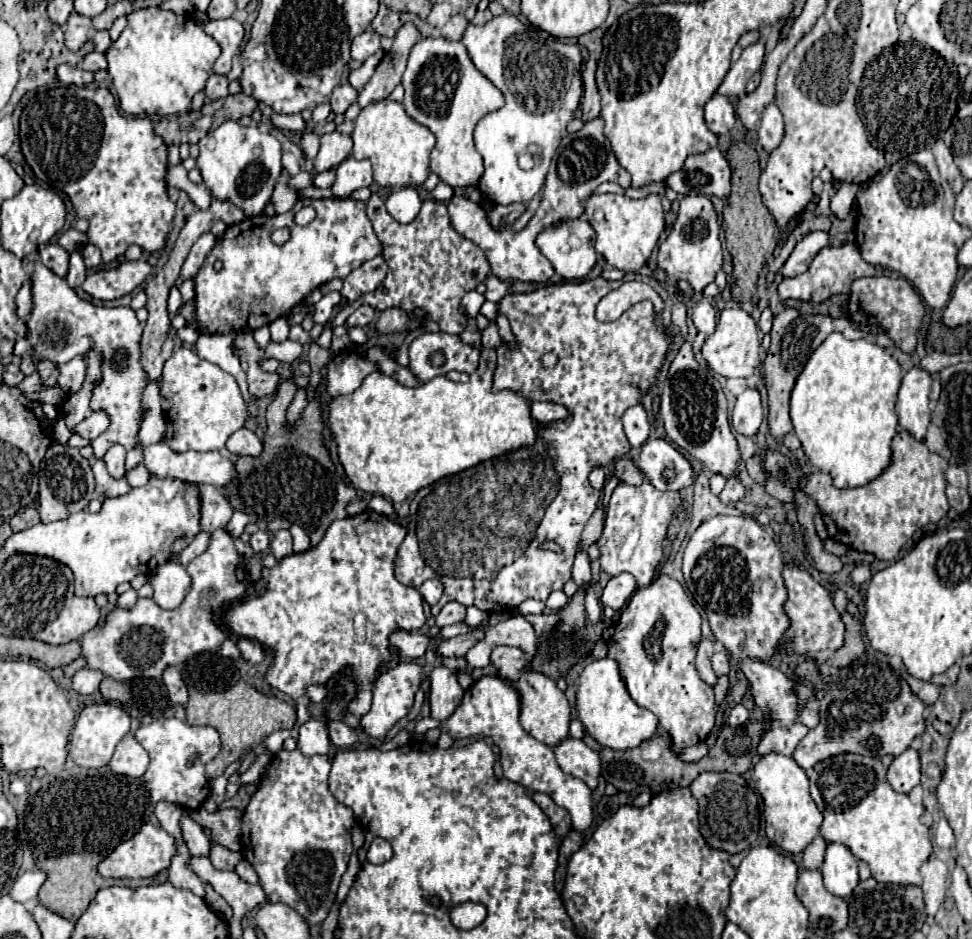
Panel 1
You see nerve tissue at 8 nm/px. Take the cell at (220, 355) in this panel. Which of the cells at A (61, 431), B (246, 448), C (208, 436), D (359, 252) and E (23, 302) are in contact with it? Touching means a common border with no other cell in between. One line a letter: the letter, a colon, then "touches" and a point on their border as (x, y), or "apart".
A: apart
B: apart
C: touches (223, 370)
D: touches (221, 333)
E: apart

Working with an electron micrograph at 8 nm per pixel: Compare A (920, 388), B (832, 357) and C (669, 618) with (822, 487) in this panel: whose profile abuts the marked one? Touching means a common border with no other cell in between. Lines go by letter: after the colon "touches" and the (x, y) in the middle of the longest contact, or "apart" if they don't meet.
A: touches (911, 433)
B: touches (870, 480)
C: apart

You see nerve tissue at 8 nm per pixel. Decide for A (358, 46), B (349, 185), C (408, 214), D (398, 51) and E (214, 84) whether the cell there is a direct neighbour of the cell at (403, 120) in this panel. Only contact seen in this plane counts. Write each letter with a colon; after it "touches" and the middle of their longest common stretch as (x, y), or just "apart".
A: apart
B: touches (368, 161)
C: touches (405, 186)
D: touches (375, 102)
E: apart

